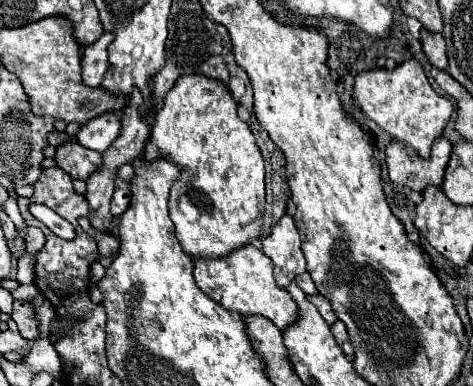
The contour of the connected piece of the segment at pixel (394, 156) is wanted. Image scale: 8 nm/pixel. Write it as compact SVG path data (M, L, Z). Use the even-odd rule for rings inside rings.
M440 136L432 144L432 154L428 160L422 160L410 146L402 142L390 142L386 148L386 162L388 174L394 184L402 184L412 188L414 192L424 192L426 186L442 186L444 168L448 166L452 154L452 144Z

